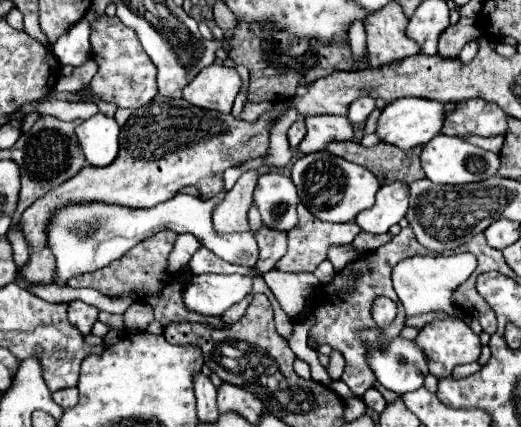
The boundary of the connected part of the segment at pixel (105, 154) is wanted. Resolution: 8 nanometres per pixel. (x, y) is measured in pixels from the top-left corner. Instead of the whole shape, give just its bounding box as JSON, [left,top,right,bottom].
[75,114,119,166]

